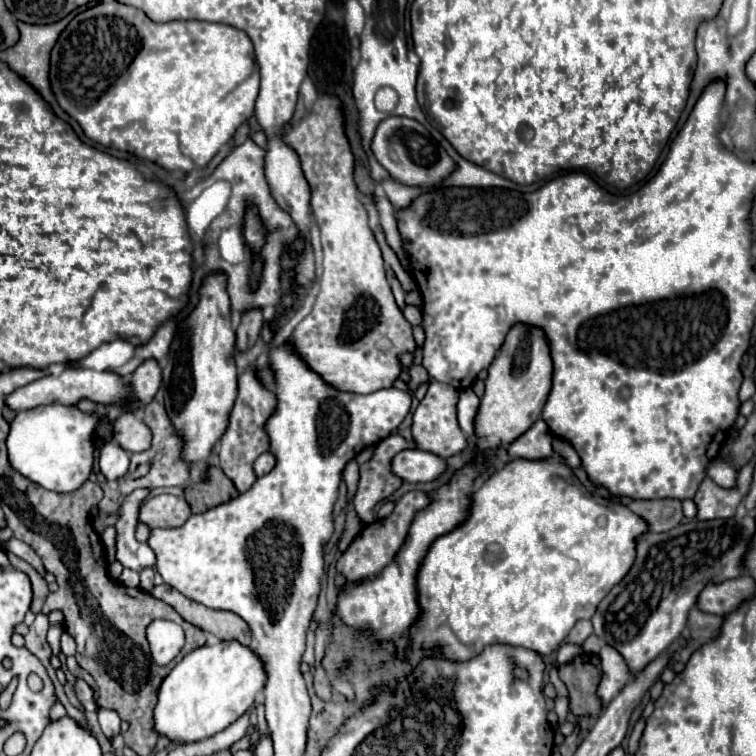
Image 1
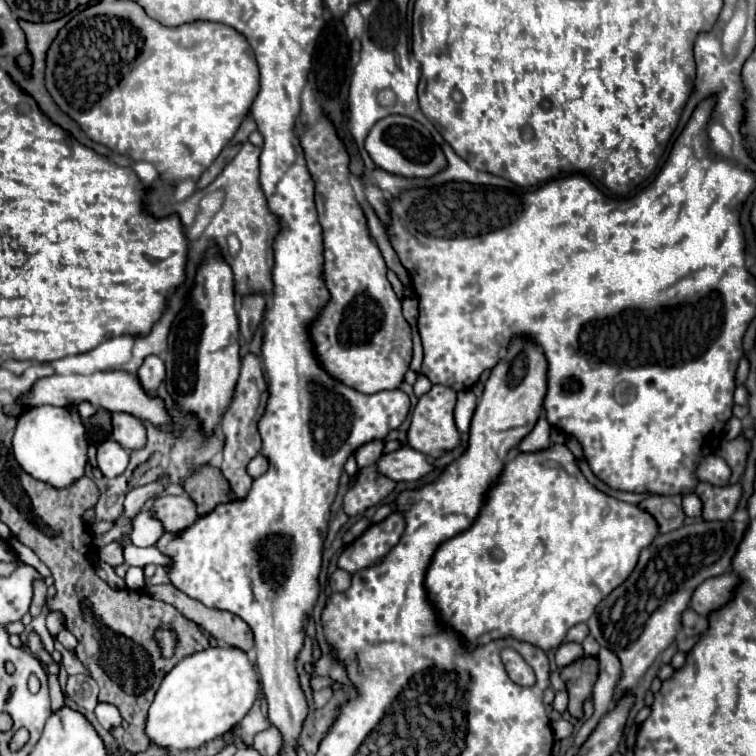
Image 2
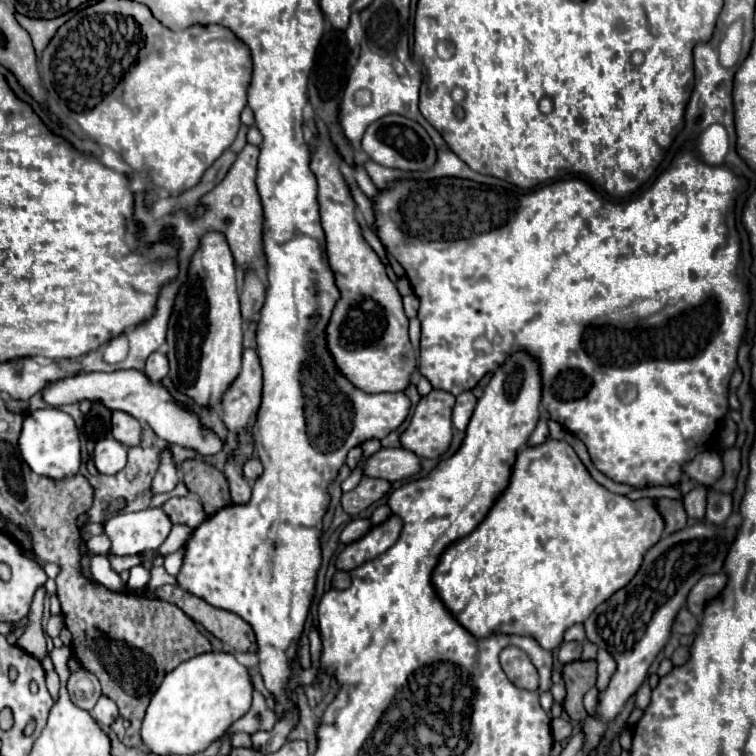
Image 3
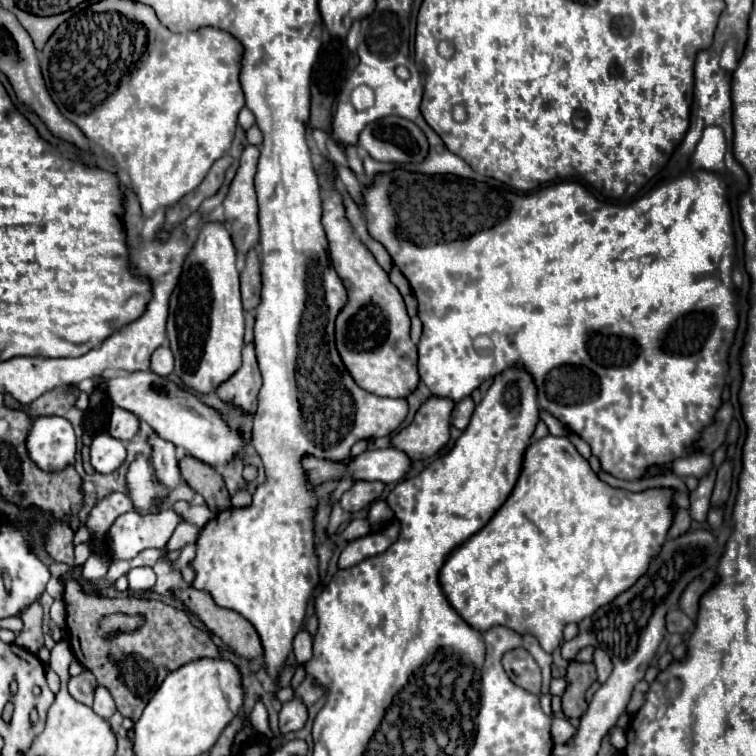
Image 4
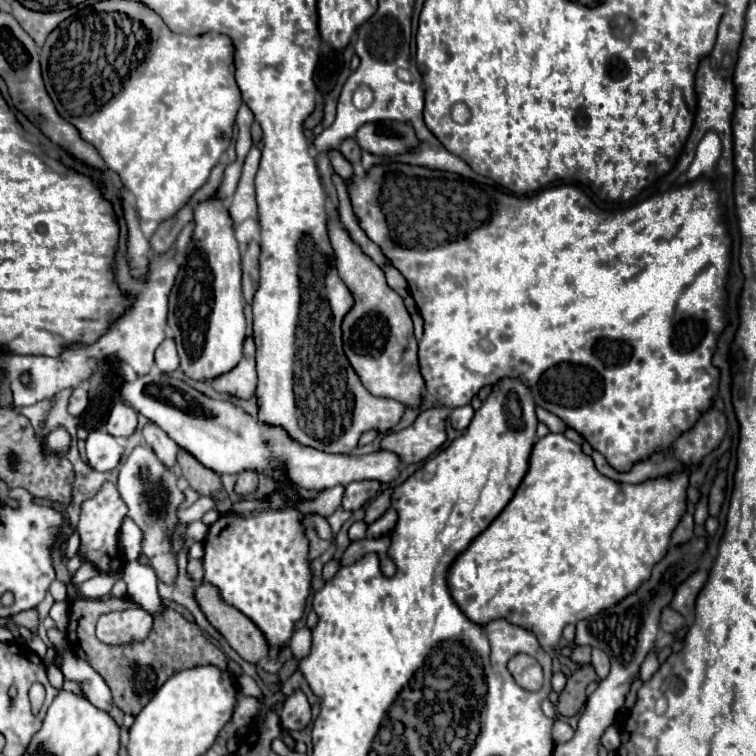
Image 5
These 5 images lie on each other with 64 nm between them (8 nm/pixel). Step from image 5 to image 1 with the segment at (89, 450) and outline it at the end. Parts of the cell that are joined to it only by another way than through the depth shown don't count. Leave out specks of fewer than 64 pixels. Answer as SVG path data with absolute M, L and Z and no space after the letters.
M106 442L100 450L100 472L108 478L108 480L118 480L120 476L126 474L128 464L130 464L130 456L126 450L122 450L116 442Z

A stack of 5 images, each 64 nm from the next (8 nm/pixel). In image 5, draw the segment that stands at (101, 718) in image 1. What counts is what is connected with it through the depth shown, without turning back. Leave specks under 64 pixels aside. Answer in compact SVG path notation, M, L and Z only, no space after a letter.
M54 646L48 648L44 662L46 664L54 664L56 656L62 656L62 664L60 670L64 674L66 680L74 680L80 684L84 696L100 710L110 710L112 708L112 696L110 696L110 688L104 682L104 678L82 658L78 658L76 654L72 654L72 650L58 650Z

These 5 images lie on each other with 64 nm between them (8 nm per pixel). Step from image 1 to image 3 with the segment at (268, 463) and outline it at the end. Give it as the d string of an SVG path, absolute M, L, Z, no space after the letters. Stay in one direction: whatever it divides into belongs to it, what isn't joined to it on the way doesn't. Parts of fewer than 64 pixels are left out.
M248 460L246 464L244 464L244 476L248 478L248 480L256 480L260 474L262 474L262 464L260 464L260 460Z

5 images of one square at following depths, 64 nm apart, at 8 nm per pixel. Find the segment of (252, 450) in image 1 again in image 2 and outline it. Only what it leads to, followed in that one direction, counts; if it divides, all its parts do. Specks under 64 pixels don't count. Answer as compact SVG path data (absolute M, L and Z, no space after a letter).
M246 354L242 358L242 370L240 370L240 378L238 384L234 388L234 396L232 402L228 406L228 410L222 416L222 430L226 436L226 446L224 446L224 462L222 462L222 474L226 476L226 480L230 482L230 488L234 492L234 496L238 500L242 500L244 496L248 496L250 486L252 486L252 478L246 474L246 466L248 462L260 452L260 436L258 436L258 420L264 412L264 396L266 396L266 380L262 374L262 366L260 366L260 358L256 354Z

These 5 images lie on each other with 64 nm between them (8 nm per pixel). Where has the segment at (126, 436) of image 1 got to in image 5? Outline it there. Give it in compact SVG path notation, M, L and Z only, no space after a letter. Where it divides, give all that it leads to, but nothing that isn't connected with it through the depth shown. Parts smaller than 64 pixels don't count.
M122 400L114 404L108 422L106 422L106 430L112 436L130 436L136 430L138 424L138 416L134 408L128 408L128 404L124 404Z

